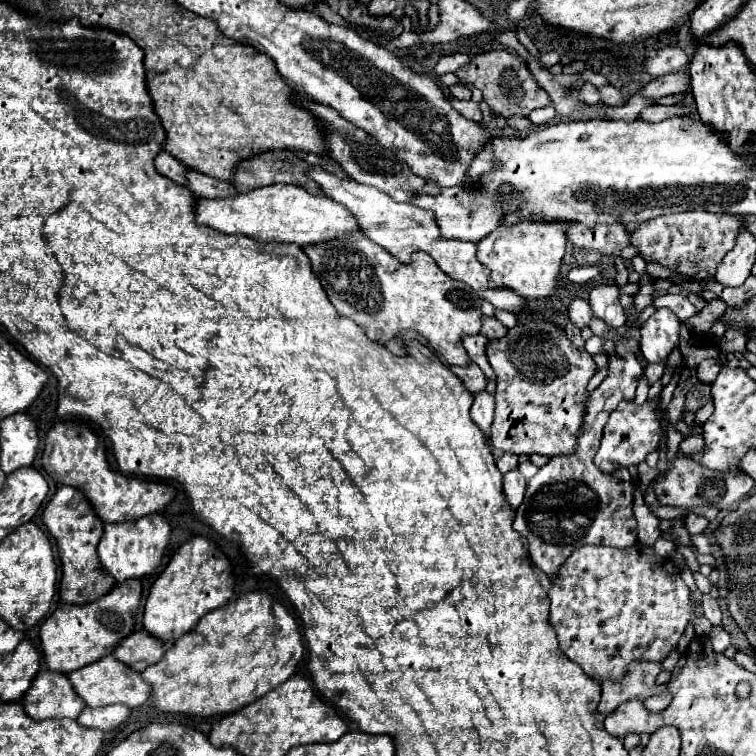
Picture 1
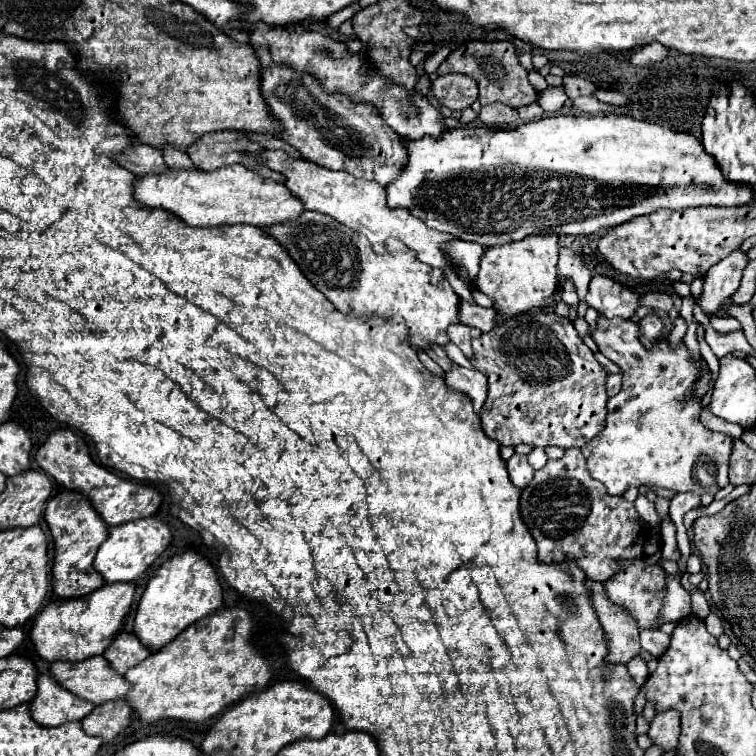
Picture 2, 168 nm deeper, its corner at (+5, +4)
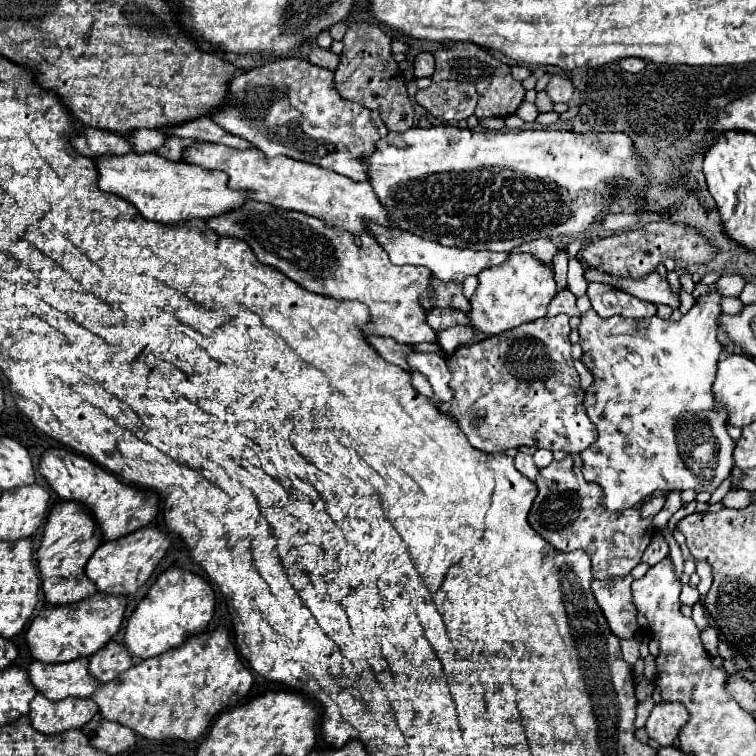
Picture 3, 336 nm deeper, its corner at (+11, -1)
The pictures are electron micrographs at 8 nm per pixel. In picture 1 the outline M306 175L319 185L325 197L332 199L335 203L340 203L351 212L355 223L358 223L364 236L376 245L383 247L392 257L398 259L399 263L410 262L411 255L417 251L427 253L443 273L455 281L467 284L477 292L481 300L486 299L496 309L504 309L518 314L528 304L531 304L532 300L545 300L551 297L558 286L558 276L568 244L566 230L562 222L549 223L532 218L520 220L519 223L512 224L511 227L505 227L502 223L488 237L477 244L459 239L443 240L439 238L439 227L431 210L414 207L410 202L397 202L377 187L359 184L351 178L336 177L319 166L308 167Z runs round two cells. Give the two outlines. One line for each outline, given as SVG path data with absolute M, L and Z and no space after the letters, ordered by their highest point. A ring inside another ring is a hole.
M319 166L308 167L306 175L319 185L325 197L332 199L335 203L340 203L351 212L364 236L376 245L383 247L392 257L398 259L399 263L410 262L411 255L417 251L427 253L443 273L455 281L467 284L477 292L481 300L486 299L496 309L504 309L518 314L527 307L528 303L513 291L490 287L490 272L477 260L476 243L439 238L439 227L431 210L414 207L410 202L397 202L377 187L359 184L351 178L336 177Z
M532 218L530 220L520 220L519 223L512 224L511 227L505 227L503 223L499 225L488 237L476 244L476 257L490 272L491 288L511 290L528 304L531 304L532 300L548 299L555 292L558 286L561 264L564 255L566 255L567 244L568 238L562 222L549 223Z

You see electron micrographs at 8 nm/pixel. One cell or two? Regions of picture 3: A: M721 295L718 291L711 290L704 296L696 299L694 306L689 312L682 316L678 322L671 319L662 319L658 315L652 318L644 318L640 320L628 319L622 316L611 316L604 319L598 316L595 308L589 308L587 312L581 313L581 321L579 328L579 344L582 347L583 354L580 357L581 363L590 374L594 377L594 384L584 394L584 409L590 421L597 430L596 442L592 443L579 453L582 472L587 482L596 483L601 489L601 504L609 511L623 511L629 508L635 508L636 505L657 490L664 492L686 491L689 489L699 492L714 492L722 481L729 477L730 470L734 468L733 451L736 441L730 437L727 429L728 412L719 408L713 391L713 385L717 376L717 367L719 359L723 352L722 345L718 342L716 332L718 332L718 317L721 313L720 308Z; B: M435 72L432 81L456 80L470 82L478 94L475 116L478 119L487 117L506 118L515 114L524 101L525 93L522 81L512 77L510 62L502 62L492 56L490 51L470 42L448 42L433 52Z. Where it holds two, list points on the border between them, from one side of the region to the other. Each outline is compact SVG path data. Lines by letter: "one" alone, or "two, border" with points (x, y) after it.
A: one
B: one

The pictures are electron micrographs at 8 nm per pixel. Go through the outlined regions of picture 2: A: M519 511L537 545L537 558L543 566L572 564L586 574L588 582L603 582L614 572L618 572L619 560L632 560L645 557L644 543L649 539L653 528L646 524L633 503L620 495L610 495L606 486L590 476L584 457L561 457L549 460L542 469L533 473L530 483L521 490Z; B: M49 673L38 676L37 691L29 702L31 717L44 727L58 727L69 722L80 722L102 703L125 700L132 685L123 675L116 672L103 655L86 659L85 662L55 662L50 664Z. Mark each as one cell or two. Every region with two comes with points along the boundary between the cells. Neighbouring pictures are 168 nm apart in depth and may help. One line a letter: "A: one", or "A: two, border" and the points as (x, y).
A: one
B: two, border (49, 671), (68, 690), (95, 705)

